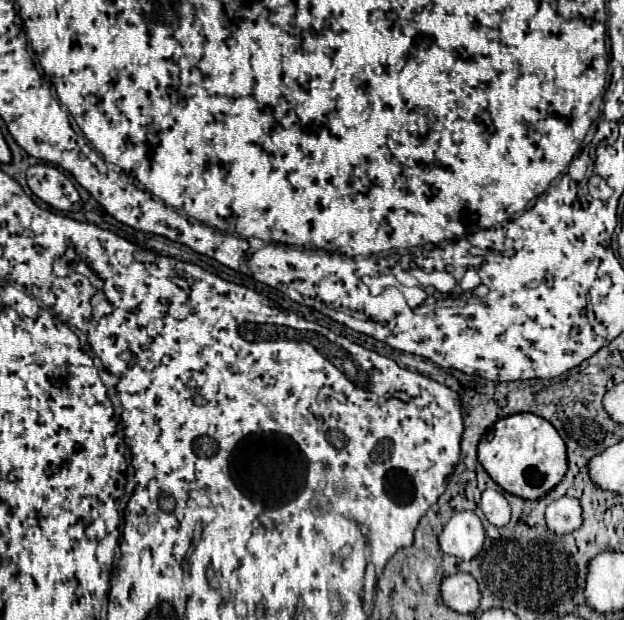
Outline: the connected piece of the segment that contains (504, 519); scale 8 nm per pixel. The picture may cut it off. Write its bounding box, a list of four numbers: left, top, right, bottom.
[481,490,511,526]

